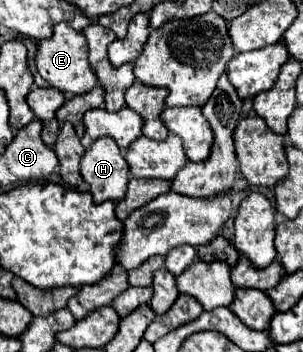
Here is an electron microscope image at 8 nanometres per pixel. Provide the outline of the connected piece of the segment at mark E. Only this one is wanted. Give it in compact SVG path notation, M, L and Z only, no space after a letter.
M57 23L53 29L53 35L49 39L39 41L37 45L37 53L35 53L35 65L39 75L55 89L59 89L61 93L73 97L73 95L81 95L91 91L97 85L97 77L89 67L87 61L87 41L83 37L83 33L71 29L67 23Z

